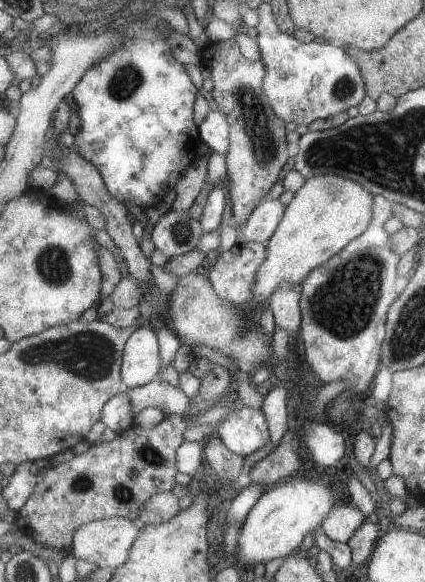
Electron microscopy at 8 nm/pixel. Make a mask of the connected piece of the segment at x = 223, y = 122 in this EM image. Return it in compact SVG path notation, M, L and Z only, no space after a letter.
M215 105L217 109L210 109L210 112L207 114L206 118L200 123L199 131L202 141L209 145L209 148L215 153L226 156L229 153L229 148L231 145L231 123L229 123L229 117L223 109Z

